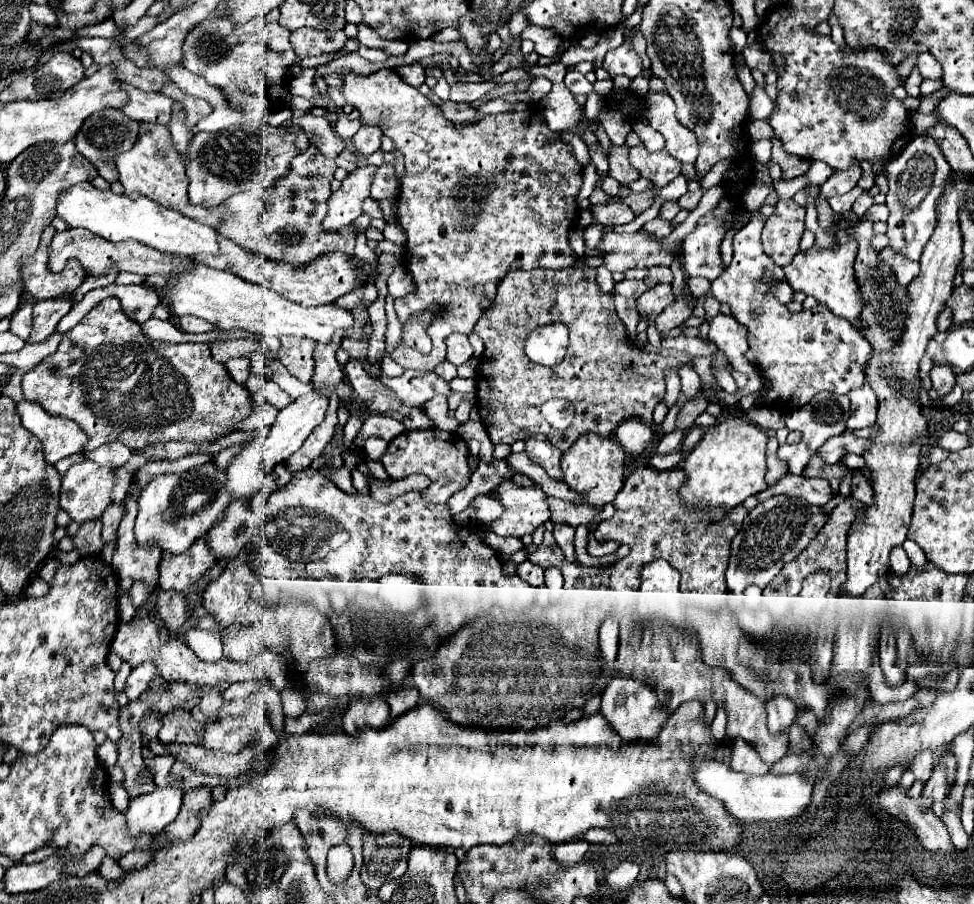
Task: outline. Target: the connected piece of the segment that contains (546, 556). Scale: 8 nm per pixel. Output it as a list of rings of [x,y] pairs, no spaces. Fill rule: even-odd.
[[[546,531],[542,545],[538,545],[536,551],[528,555],[528,559],[530,559],[532,563],[540,565],[542,569],[550,569],[550,567],[552,567],[552,547],[558,547],[558,543],[556,543],[552,531]]]

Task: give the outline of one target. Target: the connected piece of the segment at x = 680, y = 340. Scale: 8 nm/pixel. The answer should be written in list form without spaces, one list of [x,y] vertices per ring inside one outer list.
[[[684,335],[664,337],[661,344],[664,348],[682,351],[692,357],[710,357],[716,353],[716,345],[712,341],[704,341],[700,337],[684,337]]]

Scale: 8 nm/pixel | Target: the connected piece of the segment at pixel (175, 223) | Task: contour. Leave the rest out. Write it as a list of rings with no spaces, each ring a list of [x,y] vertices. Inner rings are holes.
[[[88,181],[72,185],[66,193],[62,193],[58,199],[56,211],[58,211],[58,217],[62,217],[70,225],[70,229],[84,227],[84,229],[92,231],[94,235],[100,235],[114,243],[124,241],[124,239],[134,239],[134,241],[150,245],[158,251],[176,253],[176,255],[194,255],[194,253],[212,253],[214,255],[218,251],[218,243],[216,243],[218,233],[212,227],[200,225],[198,221],[194,221],[178,211],[152,203],[152,199],[148,199],[148,197],[130,199],[128,195],[100,191]]]

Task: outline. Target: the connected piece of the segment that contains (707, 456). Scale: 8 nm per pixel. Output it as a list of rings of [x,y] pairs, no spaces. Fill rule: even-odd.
[[[728,417],[720,425],[708,427],[700,443],[694,447],[692,453],[684,459],[684,473],[686,481],[680,487],[680,497],[684,507],[690,513],[696,513],[696,509],[708,509],[710,515],[702,515],[706,521],[720,521],[728,513],[728,509],[734,509],[736,505],[744,503],[750,495],[756,495],[764,491],[768,485],[764,481],[766,475],[766,443],[768,435],[758,427],[752,425],[740,417]]]

